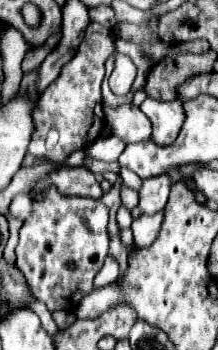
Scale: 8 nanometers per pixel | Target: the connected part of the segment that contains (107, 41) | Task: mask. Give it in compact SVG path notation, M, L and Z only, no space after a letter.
M89 23L85 39L79 45L75 57L63 67L61 75L41 93L39 105L33 113L35 133L29 143L29 153L37 159L51 163L63 163L73 151L81 151L101 135L105 127L105 115L101 107L101 81L105 77L105 61L115 53L115 33L99 23Z

